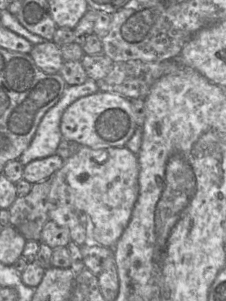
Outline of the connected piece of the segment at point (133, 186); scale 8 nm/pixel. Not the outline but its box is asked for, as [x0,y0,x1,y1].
[48,146,139,248]

